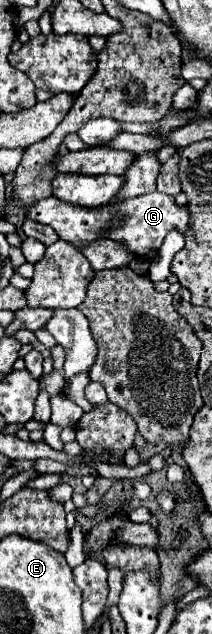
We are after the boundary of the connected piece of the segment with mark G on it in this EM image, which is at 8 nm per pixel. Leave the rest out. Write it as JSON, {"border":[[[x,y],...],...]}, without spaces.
{"border":[[[150,192],[142,194],[140,198],[128,198],[116,204],[106,204],[96,210],[80,208],[78,204],[68,204],[56,198],[46,198],[36,202],[32,208],[26,208],[26,218],[52,226],[62,240],[70,242],[78,250],[100,238],[110,238],[114,242],[124,244],[128,252],[132,252],[142,260],[152,260],[154,256],[158,256],[158,250],[170,230],[178,230],[184,234],[190,226],[188,206],[178,206],[174,196],[160,192]]]}

